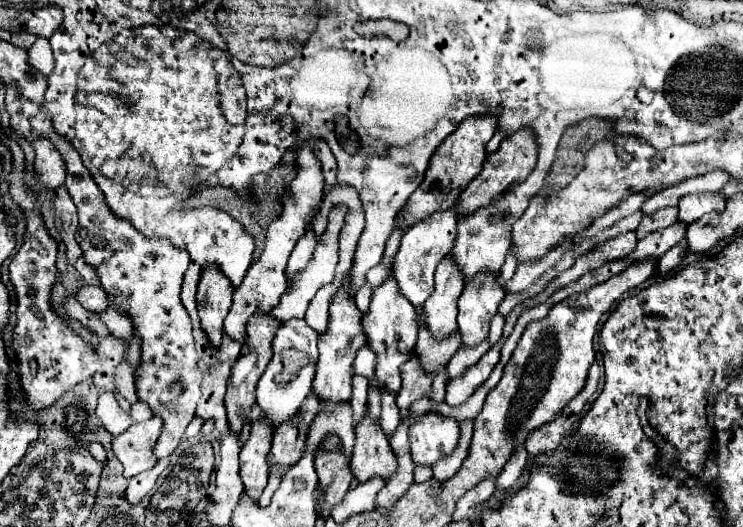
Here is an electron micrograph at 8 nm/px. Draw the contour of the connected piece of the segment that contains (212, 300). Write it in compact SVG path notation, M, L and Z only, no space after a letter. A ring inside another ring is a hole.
M215 267L203 271L203 277L199 281L197 289L199 321L201 329L207 333L211 347L221 345L223 319L231 309L231 297L233 297L233 287L229 283L231 281Z

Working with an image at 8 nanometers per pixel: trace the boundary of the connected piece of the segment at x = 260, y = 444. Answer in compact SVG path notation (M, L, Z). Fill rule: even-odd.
M263 417L253 423L249 441L241 449L239 457L239 475L245 487L245 495L251 501L259 501L259 495L263 493L267 485L267 455L269 455L271 437L267 435L267 423L263 423Z

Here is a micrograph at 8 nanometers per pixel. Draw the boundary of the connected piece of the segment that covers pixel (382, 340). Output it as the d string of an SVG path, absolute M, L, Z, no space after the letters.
M389 273L387 281L379 289L373 291L369 313L363 317L363 333L367 335L367 345L377 355L375 381L377 381L377 387L381 391L399 393L401 365L413 353L415 339L417 339L417 329L419 329L417 311L411 303L407 303L407 299L403 299L399 295L399 291L395 291L395 279L391 279L391 273Z

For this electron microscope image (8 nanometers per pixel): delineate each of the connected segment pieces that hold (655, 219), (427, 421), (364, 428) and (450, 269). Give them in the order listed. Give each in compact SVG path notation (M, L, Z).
M665 207L665 209L659 209L657 213L653 213L649 217L643 217L637 231L635 231L637 239L643 239L653 231L661 231L661 229L673 225L677 221L675 215L677 215L677 207Z
M437 413L423 415L409 429L411 457L417 465L433 467L439 459L453 453L459 441L459 423Z
M367 415L355 429L355 449L351 457L351 471L359 483L373 477L381 477L385 483L395 475L397 457L391 451L387 437L379 431L379 423L373 423Z
M443 259L435 271L435 291L423 303L419 321L433 333L437 341L447 339L457 331L455 327L455 303L463 293L463 279L459 279L459 267L451 259Z

